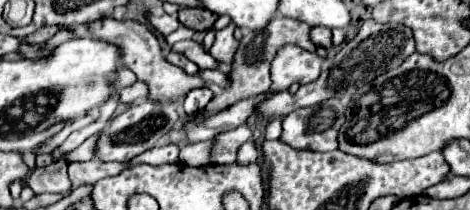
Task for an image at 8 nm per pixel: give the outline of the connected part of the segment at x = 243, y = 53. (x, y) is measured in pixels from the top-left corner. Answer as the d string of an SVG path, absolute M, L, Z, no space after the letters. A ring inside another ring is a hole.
M278 16L264 30L260 30L260 32L246 32L242 36L240 48L238 48L236 58L234 58L234 64L232 64L232 68L234 68L232 74L230 74L232 86L226 88L226 90L222 90L222 92L216 92L214 100L206 106L204 114L200 114L200 116L184 116L184 118L186 120L202 120L202 118L206 118L206 116L210 116L214 112L220 112L222 108L232 106L234 102L238 102L242 98L248 98L248 96L256 96L256 94L266 92L270 88L270 62L272 62L272 58L274 58L274 54L276 54L276 50L280 46L284 46L284 44L298 44L298 46L306 48L308 52L316 52L318 46L310 40L310 30L312 30L312 26L308 26L308 24L300 22L300 20L280 18Z

